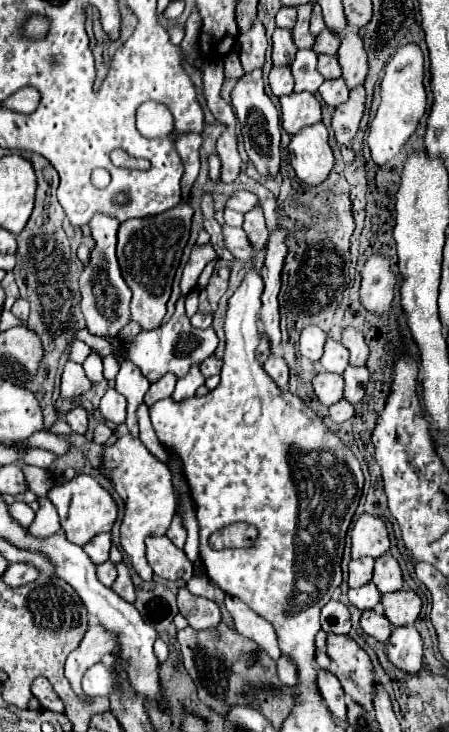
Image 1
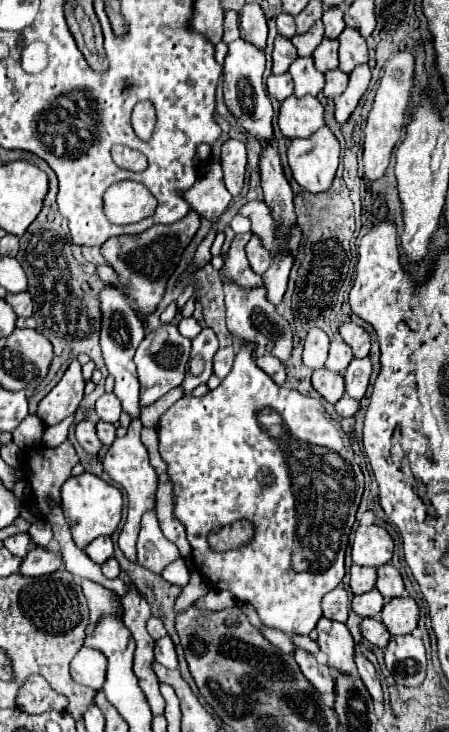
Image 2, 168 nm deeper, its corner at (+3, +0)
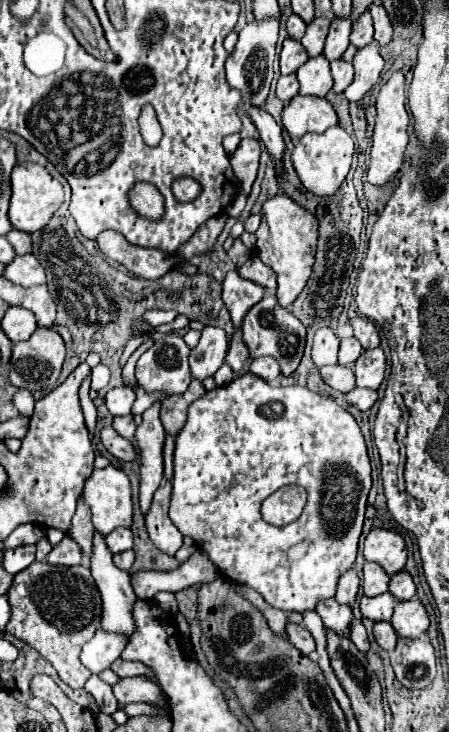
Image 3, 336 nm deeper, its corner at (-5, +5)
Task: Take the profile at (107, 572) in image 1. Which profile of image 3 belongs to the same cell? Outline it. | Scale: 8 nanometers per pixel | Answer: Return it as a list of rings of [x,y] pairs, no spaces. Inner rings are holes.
[[[124,551],[124,553],[114,555],[114,565],[124,571],[130,571],[132,563],[134,563],[134,551]]]

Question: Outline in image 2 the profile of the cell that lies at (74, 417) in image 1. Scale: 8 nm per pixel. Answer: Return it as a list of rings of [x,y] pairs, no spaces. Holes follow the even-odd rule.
[[[90,420],[78,422],[76,428],[74,428],[74,434],[76,434],[78,444],[80,444],[88,454],[94,454],[94,456],[96,456],[96,454],[100,452],[102,444],[100,444],[100,440],[98,440],[98,436],[96,436],[96,428],[94,428],[94,424],[92,424]]]

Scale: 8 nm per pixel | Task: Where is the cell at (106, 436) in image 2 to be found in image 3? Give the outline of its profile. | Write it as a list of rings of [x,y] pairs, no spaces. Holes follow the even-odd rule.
[[[124,415],[124,417],[114,417],[114,425],[112,425],[122,437],[126,439],[134,439],[134,431],[136,431],[136,425],[134,425],[134,417],[132,415]]]

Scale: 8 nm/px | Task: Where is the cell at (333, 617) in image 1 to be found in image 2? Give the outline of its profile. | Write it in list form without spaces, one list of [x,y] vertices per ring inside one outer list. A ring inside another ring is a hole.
[[[342,586],[334,588],[332,592],[328,592],[322,598],[322,612],[324,612],[324,618],[328,618],[328,620],[346,622],[348,620],[348,606],[350,606],[350,600],[348,600],[348,594]]]

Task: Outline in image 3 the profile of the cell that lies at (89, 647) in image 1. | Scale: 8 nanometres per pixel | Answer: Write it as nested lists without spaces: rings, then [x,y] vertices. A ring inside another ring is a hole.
[[[78,497],[78,509],[72,519],[72,529],[70,537],[82,547],[84,553],[84,563],[90,557],[92,551],[92,535],[94,535],[94,525],[92,525],[92,515],[88,513],[88,505],[84,505],[84,499]]]

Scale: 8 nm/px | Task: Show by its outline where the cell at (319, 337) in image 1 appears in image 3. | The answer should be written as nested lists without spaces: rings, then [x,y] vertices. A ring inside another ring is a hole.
[[[320,327],[312,343],[312,361],[316,367],[334,365],[338,361],[338,337],[328,327]]]

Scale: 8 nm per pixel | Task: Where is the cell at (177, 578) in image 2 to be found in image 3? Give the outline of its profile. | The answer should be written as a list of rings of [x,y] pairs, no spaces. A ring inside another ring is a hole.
[[[184,537],[184,545],[176,551],[176,559],[182,563],[182,561],[186,561],[194,551],[196,551],[196,543],[194,543],[190,537]]]

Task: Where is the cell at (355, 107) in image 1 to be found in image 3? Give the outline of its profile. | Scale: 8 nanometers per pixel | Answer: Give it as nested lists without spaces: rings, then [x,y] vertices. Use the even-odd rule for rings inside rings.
[[[372,41],[364,49],[358,49],[352,65],[356,69],[356,75],[354,81],[348,85],[348,89],[344,91],[344,95],[348,97],[348,101],[360,101],[378,83],[378,77],[384,67],[384,59],[378,51],[378,43]]]

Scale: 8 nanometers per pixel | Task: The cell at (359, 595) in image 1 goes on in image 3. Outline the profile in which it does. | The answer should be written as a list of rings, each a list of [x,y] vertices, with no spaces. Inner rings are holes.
[[[382,593],[378,597],[362,597],[360,599],[360,611],[364,617],[372,621],[390,621],[392,609],[396,599],[390,593]]]

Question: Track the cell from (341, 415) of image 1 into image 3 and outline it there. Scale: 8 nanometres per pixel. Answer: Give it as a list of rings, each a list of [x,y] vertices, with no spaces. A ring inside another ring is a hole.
[[[354,387],[352,391],[346,393],[346,401],[348,405],[354,405],[360,411],[368,411],[378,399],[378,393],[374,389],[362,389],[362,387]]]

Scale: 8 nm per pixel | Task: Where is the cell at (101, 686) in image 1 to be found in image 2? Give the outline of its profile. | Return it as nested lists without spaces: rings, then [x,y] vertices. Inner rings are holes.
[[[82,646],[70,664],[70,674],[82,686],[100,690],[106,678],[106,656],[100,650]]]

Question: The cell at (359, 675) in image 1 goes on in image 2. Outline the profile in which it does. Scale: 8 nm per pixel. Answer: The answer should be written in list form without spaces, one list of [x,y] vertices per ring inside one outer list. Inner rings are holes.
[[[320,618],[318,626],[318,646],[328,656],[328,666],[340,674],[356,674],[354,664],[354,640],[348,628],[340,622]]]

